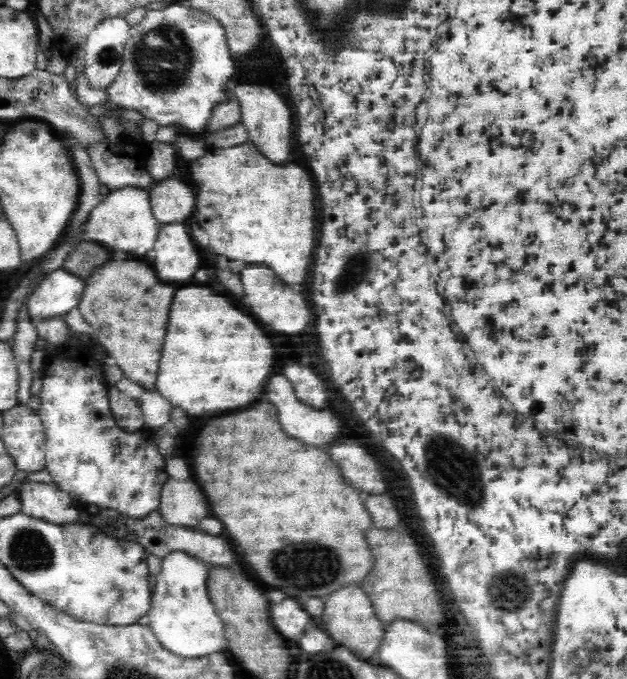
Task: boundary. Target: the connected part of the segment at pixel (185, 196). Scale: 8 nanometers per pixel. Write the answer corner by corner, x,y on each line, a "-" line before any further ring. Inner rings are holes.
174,175
160,180
148,189
151,198
151,205
156,220
161,224
170,224
172,220
176,222
186,222
192,212
194,212
197,199
197,189
190,182
190,180
180,180
180,178
174,178

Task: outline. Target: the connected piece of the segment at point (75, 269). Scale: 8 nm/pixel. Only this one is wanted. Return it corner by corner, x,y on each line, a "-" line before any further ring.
80,242
68,256
63,267
72,274
87,280
96,268
110,262
110,252
104,246
94,246
90,242

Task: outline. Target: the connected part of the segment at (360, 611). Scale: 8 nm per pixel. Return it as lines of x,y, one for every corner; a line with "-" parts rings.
348,586
340,592
330,594
326,598
326,608
322,612
324,612
322,624
324,624
324,630
330,634
330,638
336,640
336,644
352,650
356,656
360,656
360,660
370,660
372,654
379,649
385,635
385,628
376,618
376,612
372,612
372,602
364,590
356,586

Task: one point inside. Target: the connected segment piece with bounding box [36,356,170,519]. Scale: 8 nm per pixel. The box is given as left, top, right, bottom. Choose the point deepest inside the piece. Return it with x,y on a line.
92,458

